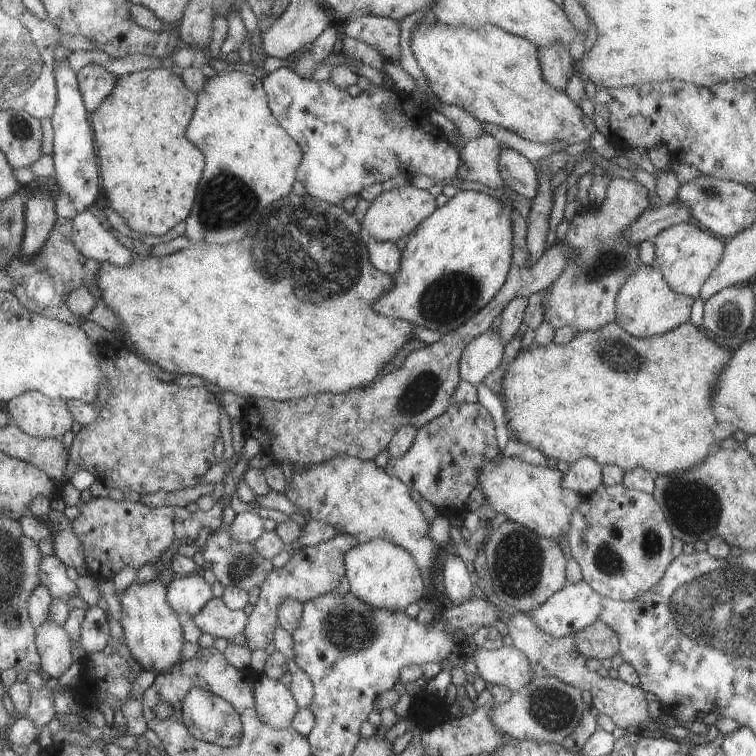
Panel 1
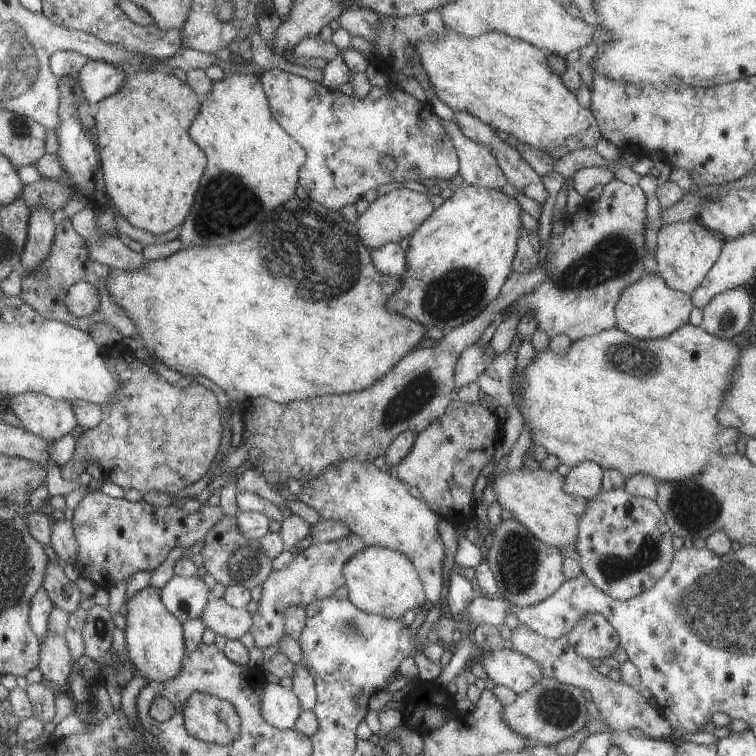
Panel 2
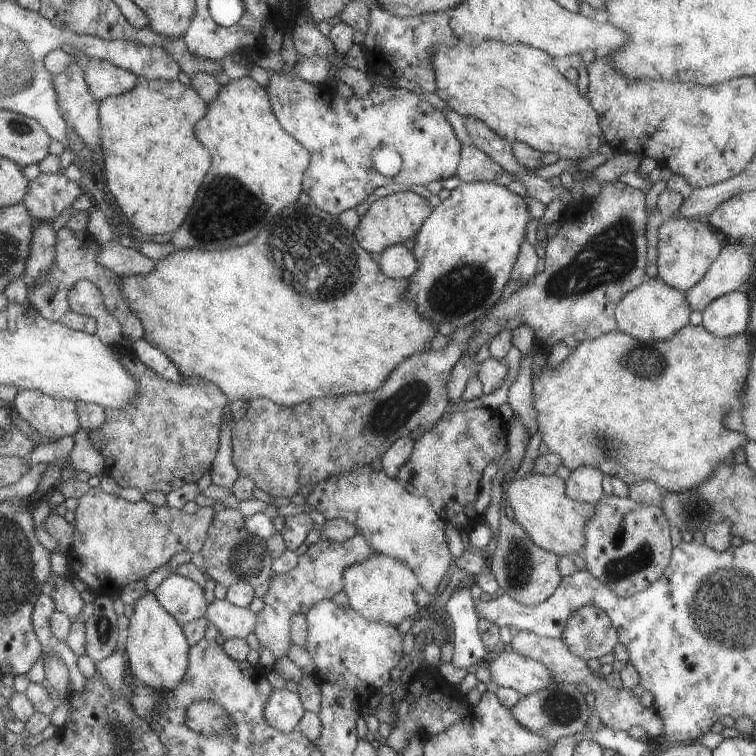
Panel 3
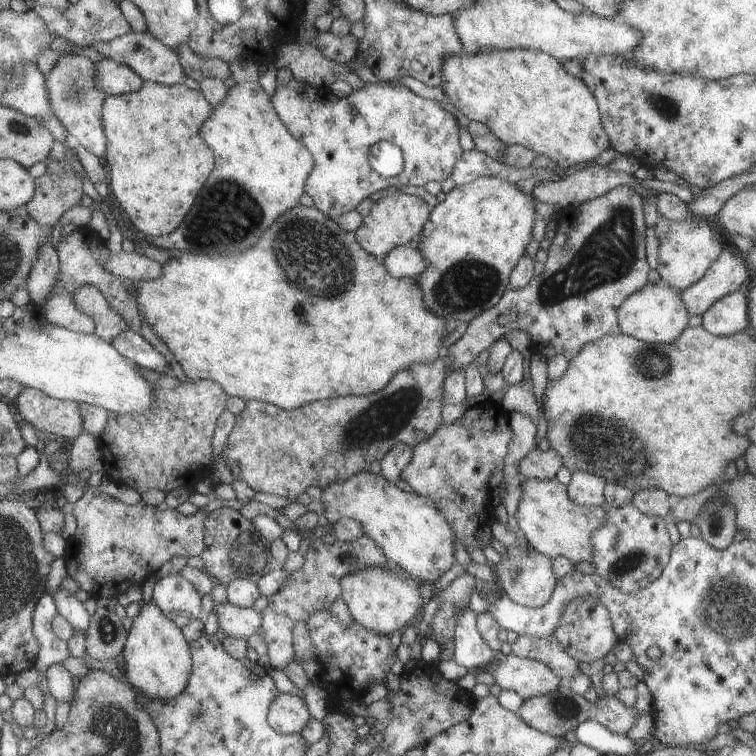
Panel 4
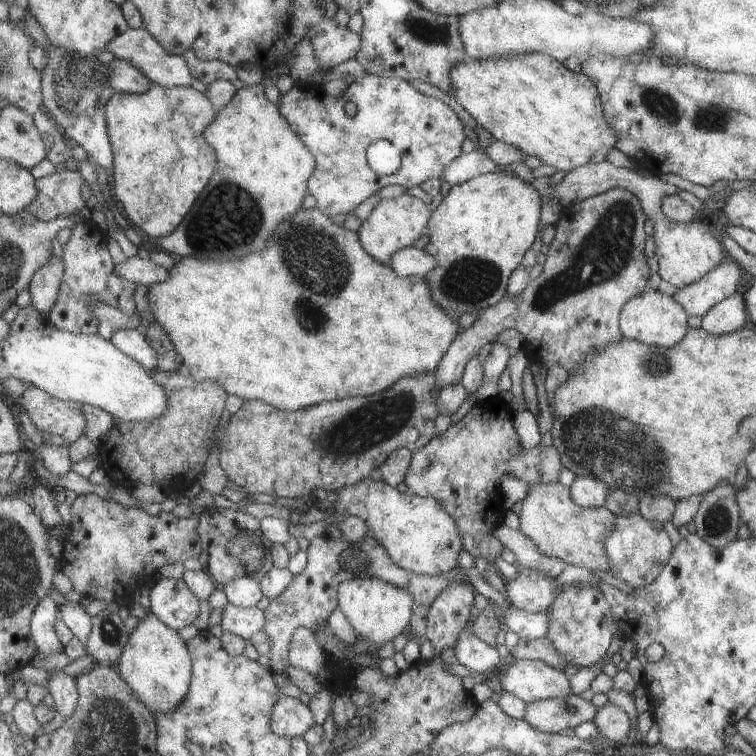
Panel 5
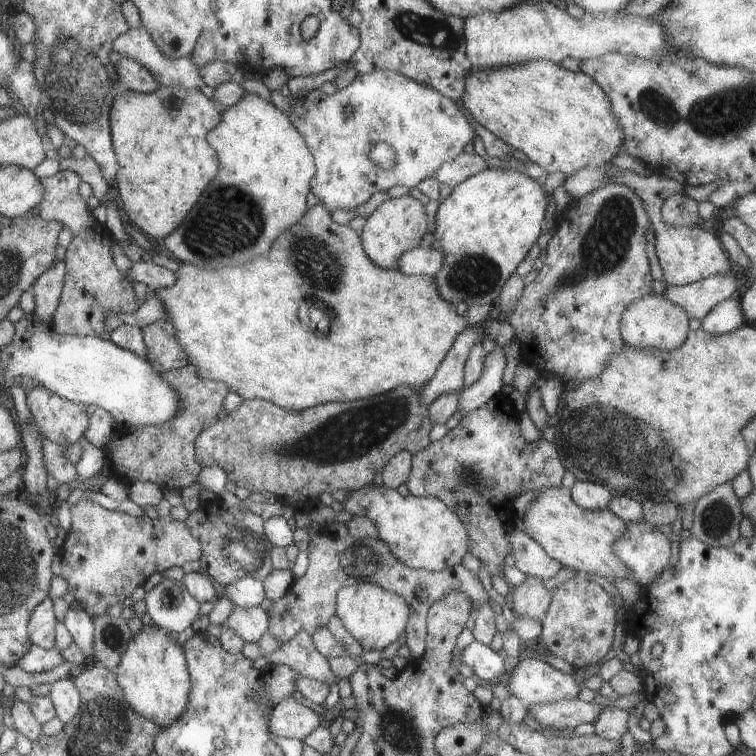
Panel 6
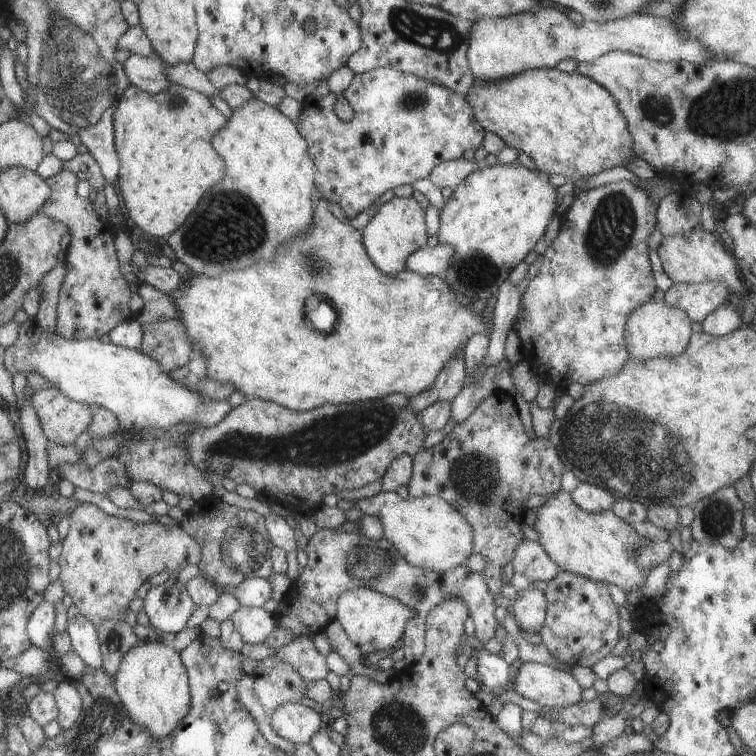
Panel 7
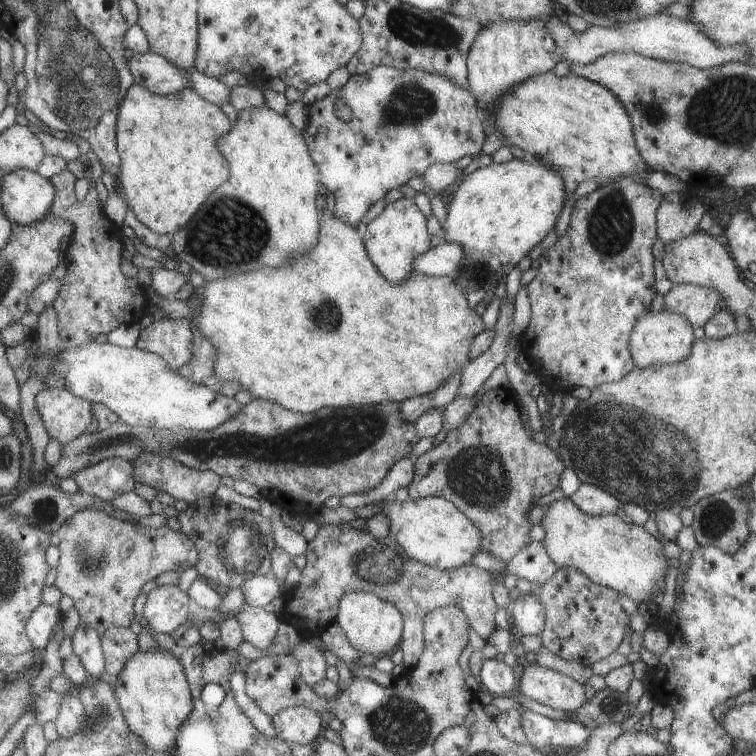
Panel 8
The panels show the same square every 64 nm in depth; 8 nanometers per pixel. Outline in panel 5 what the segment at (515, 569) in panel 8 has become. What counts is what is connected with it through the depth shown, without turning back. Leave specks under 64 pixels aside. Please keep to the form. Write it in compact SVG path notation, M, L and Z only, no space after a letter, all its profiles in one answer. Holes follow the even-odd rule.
M503 522L499 526L495 526L494 535L507 550L513 552L515 563L518 566L543 570L545 574L555 578L566 565L561 558L546 557L544 554L539 554L535 544L527 536L523 536L519 531L512 530Z

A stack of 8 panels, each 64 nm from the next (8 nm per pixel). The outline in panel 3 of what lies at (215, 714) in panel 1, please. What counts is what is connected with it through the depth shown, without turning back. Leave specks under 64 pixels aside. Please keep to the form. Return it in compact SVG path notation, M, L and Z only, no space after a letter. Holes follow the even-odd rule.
M200 701L187 708L185 725L194 732L215 735L224 733L230 727L230 719L218 705Z

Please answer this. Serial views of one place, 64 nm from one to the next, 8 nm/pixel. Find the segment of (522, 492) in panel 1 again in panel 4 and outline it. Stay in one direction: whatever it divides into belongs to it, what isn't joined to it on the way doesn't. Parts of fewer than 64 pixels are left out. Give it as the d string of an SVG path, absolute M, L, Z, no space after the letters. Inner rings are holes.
M555 478L549 480L522 480L521 494L515 512L518 530L526 542L535 550L549 557L567 558L573 565L577 562L590 562L590 533L594 533L606 521L603 507L581 506L567 494L566 486Z

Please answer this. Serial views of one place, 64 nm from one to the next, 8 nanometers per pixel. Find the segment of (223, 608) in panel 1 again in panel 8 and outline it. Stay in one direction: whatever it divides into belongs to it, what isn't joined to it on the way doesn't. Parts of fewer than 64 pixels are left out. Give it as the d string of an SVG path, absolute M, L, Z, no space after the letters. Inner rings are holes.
M246 605L234 617L241 626L243 641L249 642L255 648L267 648L272 644L279 624L276 613L265 612L262 607Z

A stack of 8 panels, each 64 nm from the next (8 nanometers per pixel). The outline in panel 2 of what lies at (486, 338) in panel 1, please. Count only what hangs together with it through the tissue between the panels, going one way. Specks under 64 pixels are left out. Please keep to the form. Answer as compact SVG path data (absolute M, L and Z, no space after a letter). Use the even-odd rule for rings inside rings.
M490 345L485 350L481 350L479 346L469 346L458 358L455 366L453 393L457 393L465 384L475 381L485 366L494 358L495 354Z

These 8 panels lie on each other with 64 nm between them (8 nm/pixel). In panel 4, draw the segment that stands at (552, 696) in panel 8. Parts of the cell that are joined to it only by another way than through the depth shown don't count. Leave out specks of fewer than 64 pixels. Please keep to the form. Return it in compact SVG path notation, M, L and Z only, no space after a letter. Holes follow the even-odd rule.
M511 653L503 656L501 661L494 662L489 669L497 686L501 689L517 692L523 700L535 696L543 696L543 694L549 694L549 692L555 692L561 684L566 683L560 679L550 667L545 666L542 662L537 662L533 659L519 658Z

